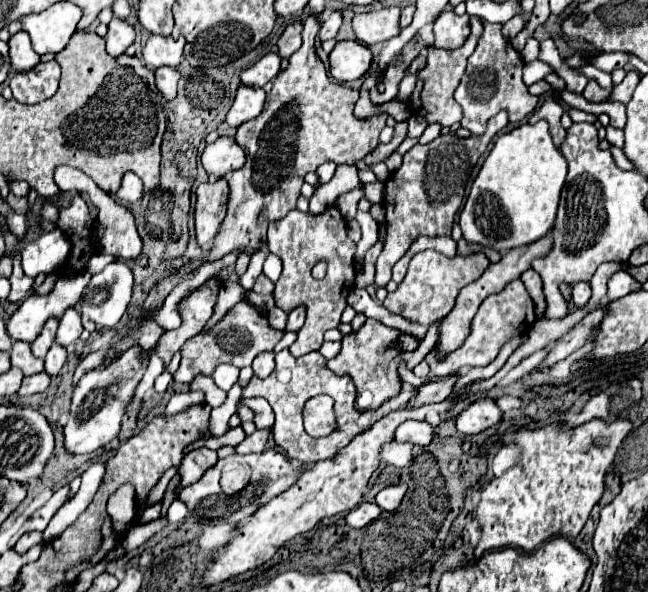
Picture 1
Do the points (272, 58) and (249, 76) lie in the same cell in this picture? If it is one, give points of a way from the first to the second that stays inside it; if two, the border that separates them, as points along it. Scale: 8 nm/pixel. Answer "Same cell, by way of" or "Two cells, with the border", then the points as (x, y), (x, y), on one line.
Same cell, by way of (260, 65)

